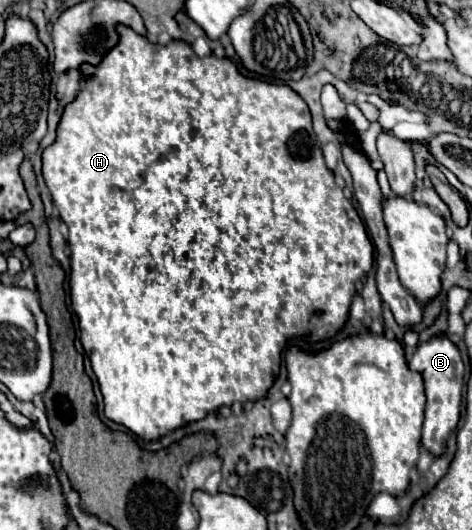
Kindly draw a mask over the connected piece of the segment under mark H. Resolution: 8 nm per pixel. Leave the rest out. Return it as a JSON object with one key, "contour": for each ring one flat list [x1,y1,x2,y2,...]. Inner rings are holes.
{"contour":[[117,25,117,33,119,33,119,43,105,53,105,57,101,59,101,65,97,65,97,69,79,69,79,93,75,97,75,101,65,105,65,111,61,115,61,121,57,125,57,139,43,151,43,177,45,183,51,191,53,203,59,209,59,217,63,219,63,223,69,229,67,241,69,241,69,249,71,249,71,277,69,277,69,287,71,287,71,309,77,315,79,321,79,329,81,329,81,345,85,349,85,353,91,359,91,367,93,373,97,375,101,393,103,393,103,401,105,401,105,417,125,425,129,431,133,431,135,435,143,437,143,439,159,439,161,435,165,435,171,429,181,427,183,423,189,421,197,421,203,419,207,413,217,411,221,405,233,405,235,401,247,403,247,401,255,401,261,399,267,389,273,385,275,377,277,377,277,369,281,365,281,349,285,347,285,343,295,337,295,335,307,335,313,341,321,341,327,339,331,335,335,335,349,313,349,305,351,299,355,295,355,283,371,269,373,265,373,245,369,241,369,235,365,231,365,225,361,221,361,217,357,215,353,203,343,195,343,189,335,183,333,173,327,169,325,161,323,161,323,153,321,147,317,143,315,133,311,131,311,113,309,107,305,105,305,101,301,99,299,93,293,93,293,89,289,89,289,85,273,85,273,83,265,83,261,79,255,77,247,77,243,73,239,73,237,65,233,59,229,57,197,57,195,51,191,49,191,45,187,45,185,41,171,41,167,45,155,45,151,43,147,37,135,33,133,29,125,27,125,25]]}

